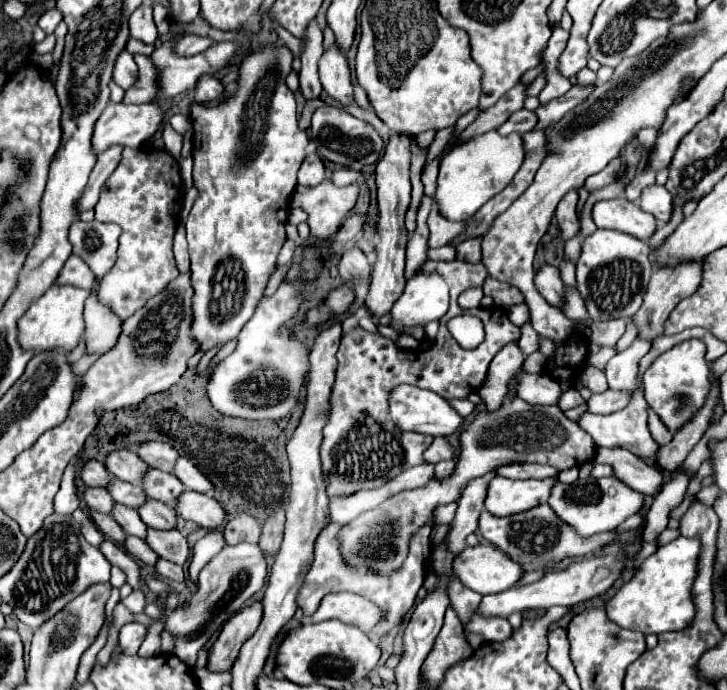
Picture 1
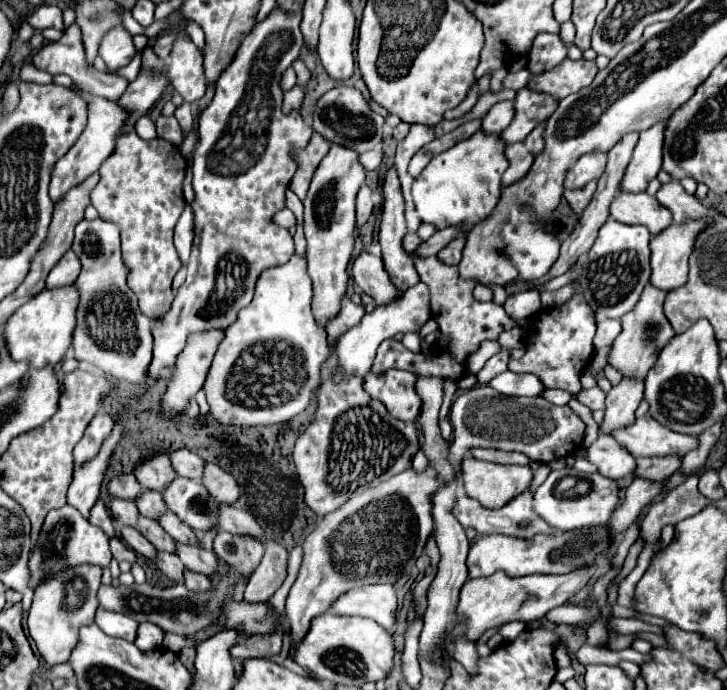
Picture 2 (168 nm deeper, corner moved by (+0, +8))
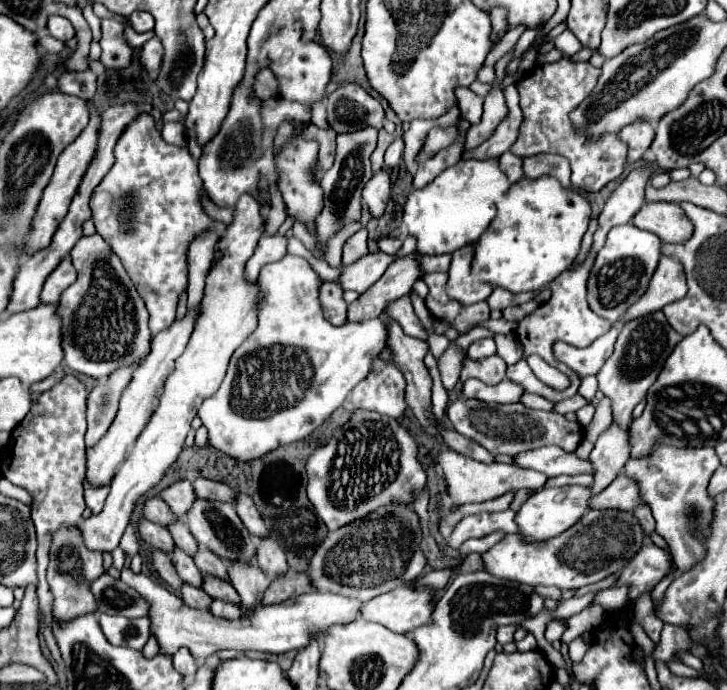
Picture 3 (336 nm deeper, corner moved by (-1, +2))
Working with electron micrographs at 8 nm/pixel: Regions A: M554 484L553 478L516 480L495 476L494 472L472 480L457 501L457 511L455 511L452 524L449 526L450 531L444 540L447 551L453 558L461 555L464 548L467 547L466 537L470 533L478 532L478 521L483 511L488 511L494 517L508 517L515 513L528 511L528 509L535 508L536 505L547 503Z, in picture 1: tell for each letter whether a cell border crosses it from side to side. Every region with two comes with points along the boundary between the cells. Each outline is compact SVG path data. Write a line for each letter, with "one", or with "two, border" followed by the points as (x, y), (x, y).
A: two, border (494, 475), (487, 484), (483, 499), (484, 510)

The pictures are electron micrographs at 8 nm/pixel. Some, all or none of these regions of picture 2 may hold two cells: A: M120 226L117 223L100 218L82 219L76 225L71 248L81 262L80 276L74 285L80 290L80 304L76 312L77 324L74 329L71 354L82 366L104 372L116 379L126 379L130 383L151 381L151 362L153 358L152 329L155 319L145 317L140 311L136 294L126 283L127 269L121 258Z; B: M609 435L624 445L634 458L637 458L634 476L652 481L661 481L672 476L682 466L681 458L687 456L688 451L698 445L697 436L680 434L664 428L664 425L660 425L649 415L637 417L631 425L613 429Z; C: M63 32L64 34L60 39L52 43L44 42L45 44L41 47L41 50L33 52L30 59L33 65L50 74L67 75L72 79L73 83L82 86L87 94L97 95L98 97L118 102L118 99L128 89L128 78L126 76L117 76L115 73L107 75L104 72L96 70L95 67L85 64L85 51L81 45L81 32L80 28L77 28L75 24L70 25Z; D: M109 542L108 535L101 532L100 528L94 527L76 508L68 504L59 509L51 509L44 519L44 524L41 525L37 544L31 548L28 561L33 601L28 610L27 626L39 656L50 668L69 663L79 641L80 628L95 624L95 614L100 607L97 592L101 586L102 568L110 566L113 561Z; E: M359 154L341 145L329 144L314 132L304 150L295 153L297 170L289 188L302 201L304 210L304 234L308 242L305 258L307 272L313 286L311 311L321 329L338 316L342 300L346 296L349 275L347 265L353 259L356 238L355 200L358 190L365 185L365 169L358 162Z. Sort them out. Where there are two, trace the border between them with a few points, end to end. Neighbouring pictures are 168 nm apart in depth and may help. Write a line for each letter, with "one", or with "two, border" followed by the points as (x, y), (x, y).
A: one
B: two, border (637, 458), (671, 453), (680, 458)
C: one
D: two, border (101, 568), (87, 563), (70, 567), (45, 579), (32, 591)
E: two, border (331, 146), (315, 169), (303, 202)

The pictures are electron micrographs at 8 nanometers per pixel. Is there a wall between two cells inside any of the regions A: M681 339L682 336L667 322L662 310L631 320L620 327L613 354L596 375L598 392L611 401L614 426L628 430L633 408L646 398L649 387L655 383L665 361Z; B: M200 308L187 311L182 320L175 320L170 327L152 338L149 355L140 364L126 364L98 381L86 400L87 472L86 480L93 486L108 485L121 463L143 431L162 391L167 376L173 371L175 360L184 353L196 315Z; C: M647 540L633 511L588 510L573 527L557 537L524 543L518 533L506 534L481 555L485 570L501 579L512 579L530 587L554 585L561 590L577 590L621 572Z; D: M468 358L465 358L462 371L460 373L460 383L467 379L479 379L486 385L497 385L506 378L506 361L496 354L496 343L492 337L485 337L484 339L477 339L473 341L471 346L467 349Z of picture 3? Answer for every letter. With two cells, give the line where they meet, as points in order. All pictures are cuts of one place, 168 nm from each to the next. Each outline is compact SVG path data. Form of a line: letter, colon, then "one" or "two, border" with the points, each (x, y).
A: one
B: two, border (138, 364), (120, 396), (118, 408), (112, 422), (96, 442), (87, 445)
C: one
D: two, border (495, 354), (477, 359), (468, 358)

